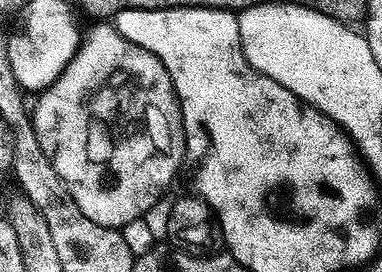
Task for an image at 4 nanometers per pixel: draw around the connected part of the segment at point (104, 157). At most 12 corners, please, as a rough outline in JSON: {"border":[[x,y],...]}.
{"border":[[95,23],[31,125],[77,207],[135,225],[188,156],[161,59]]}

